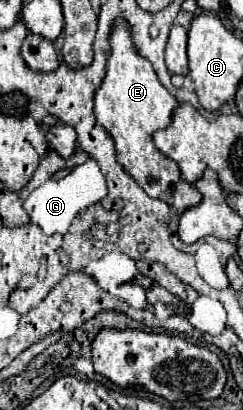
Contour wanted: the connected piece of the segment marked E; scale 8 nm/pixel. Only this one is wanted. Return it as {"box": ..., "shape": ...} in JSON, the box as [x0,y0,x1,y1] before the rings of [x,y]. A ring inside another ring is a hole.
{"box":[94,20,202,212],"shape":[[[116,20],[110,34],[110,44],[112,54],[108,58],[106,78],[94,96],[94,114],[98,124],[114,138],[118,164],[142,186],[150,198],[164,200],[178,212],[198,206],[202,202],[202,194],[182,178],[178,164],[164,156],[152,140],[156,130],[170,126],[178,100],[160,84],[152,64],[134,50],[126,22]]]}

